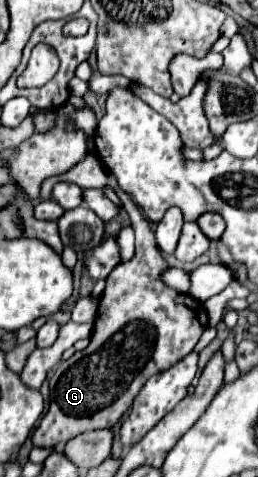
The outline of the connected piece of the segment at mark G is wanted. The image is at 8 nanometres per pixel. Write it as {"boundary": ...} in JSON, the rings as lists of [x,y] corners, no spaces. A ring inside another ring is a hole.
{"boundary":[[[86,155],[70,171],[56,177],[56,181],[76,183],[82,189],[112,187],[116,191],[116,195],[122,199],[124,209],[132,221],[134,231],[136,231],[136,253],[130,261],[122,263],[118,269],[114,269],[108,275],[106,289],[100,297],[98,317],[94,323],[94,333],[92,333],[90,345],[84,351],[76,351],[68,361],[62,361],[50,379],[50,409],[42,417],[40,425],[36,427],[36,431],[32,435],[34,447],[44,447],[44,449],[54,447],[54,445],[64,445],[72,437],[76,437],[84,431],[90,431],[90,429],[114,427],[122,419],[122,415],[130,409],[134,397],[140,393],[144,383],[152,375],[158,375],[158,373],[170,369],[174,363],[178,363],[182,357],[186,357],[194,349],[194,345],[198,343],[204,327],[208,325],[208,313],[202,305],[198,305],[198,301],[194,297],[178,293],[162,281],[162,273],[166,271],[168,263],[160,255],[160,249],[158,249],[156,239],[154,239],[154,231],[150,229],[150,221],[146,217],[142,217],[142,211],[118,187],[116,177],[94,155]]]}

